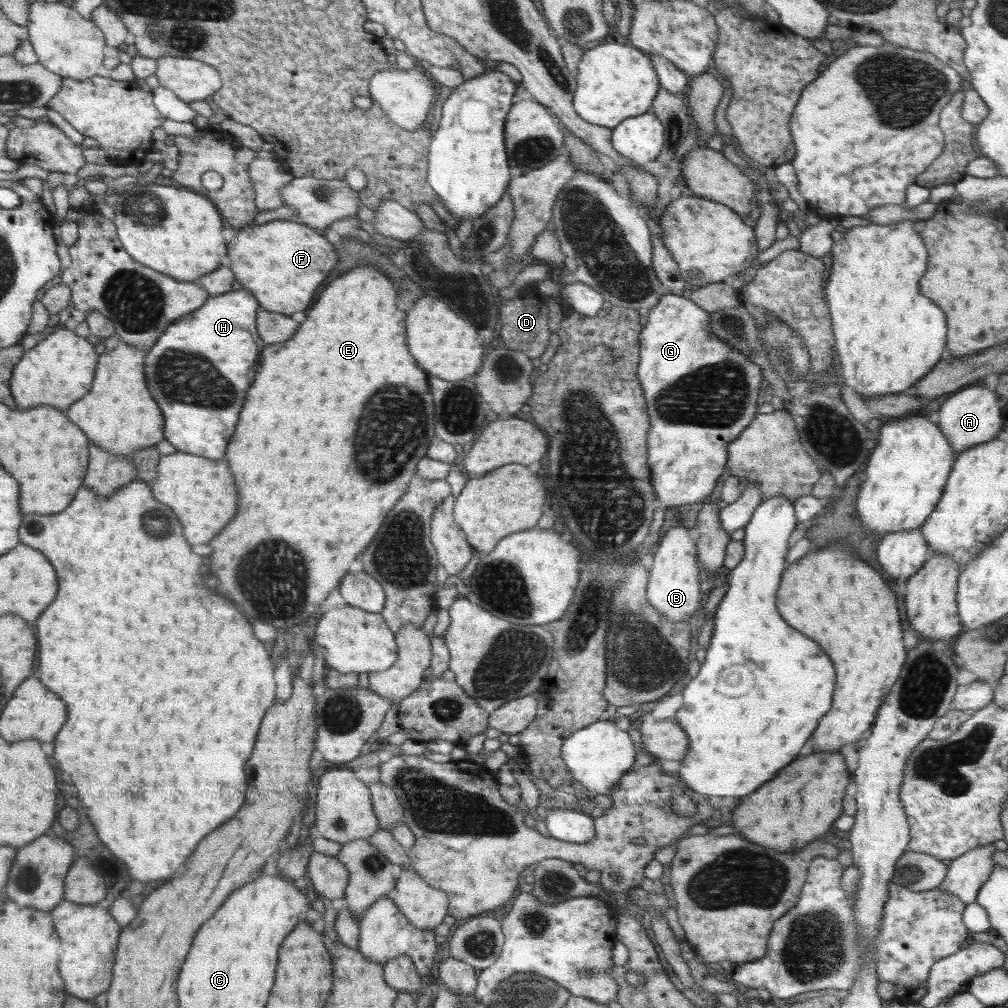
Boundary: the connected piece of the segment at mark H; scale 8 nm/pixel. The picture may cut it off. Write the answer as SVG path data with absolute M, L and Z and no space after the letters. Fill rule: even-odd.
M244 289L209 297L200 307L200 312L192 312L192 316L184 316L184 320L171 323L167 327L168 332L164 332L164 340L156 342L156 346L146 351L146 381L152 384L152 392L156 392L160 408L164 408L166 433L163 437L178 451L208 457L210 460L226 457L224 454L227 452L228 440L234 434L246 390L250 388L256 374L256 360L264 348L262 339L258 338L256 332L256 299ZM178 394L196 396L198 400L194 400L194 404L184 404L184 396L178 398Z

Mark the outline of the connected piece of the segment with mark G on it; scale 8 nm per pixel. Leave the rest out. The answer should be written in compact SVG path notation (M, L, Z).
M666 293L656 306L653 306L648 315L648 322L641 330L639 336L640 343L640 360L638 364L637 377L644 389L644 398L647 404L647 411L650 419L650 429L647 434L648 445L648 462L651 468L651 483L654 486L654 492L658 496L658 500L662 502L660 508L674 508L681 504L694 504L703 502L716 491L717 482L726 476L728 445L736 440L740 433L748 428L748 425L754 420L758 412L758 393L763 374L760 368L756 366L747 356L740 354L736 349L729 347L727 342L720 340L708 330L709 314L694 304L690 299L674 293Z

